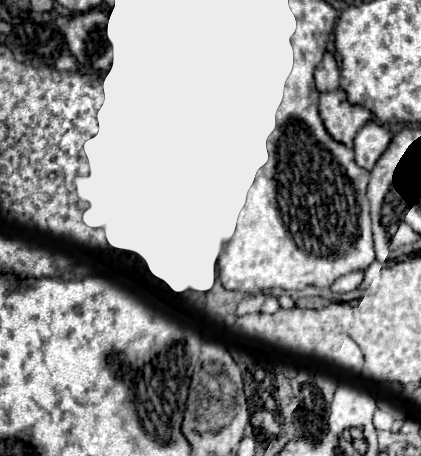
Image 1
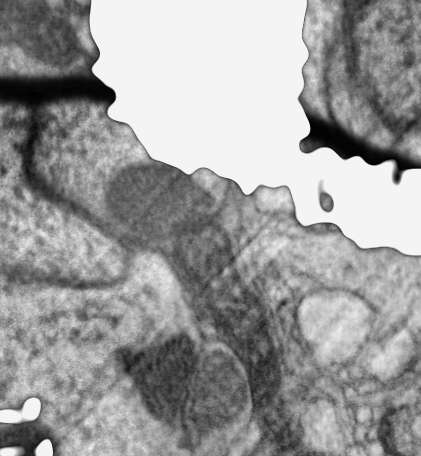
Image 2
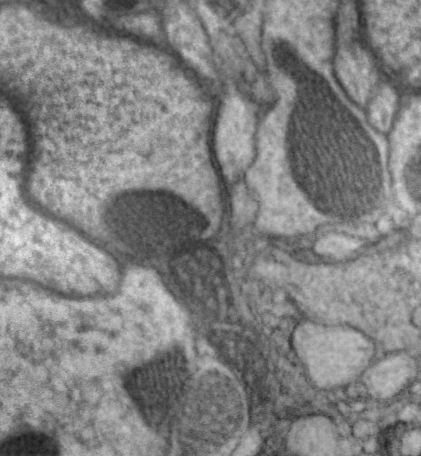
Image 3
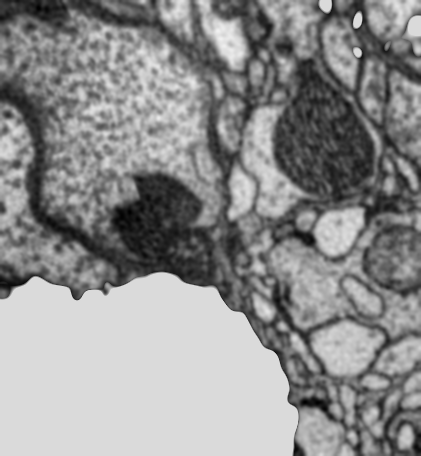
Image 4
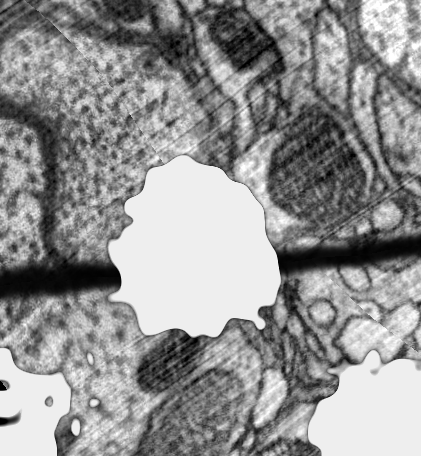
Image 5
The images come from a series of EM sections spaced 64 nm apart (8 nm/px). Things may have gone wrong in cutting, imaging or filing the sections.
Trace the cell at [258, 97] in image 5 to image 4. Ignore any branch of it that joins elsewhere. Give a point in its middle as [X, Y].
[256, 68]

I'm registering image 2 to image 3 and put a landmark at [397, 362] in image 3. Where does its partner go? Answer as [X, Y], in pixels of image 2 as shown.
[403, 336]

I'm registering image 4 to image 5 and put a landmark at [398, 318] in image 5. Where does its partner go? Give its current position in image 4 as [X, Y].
[408, 346]

